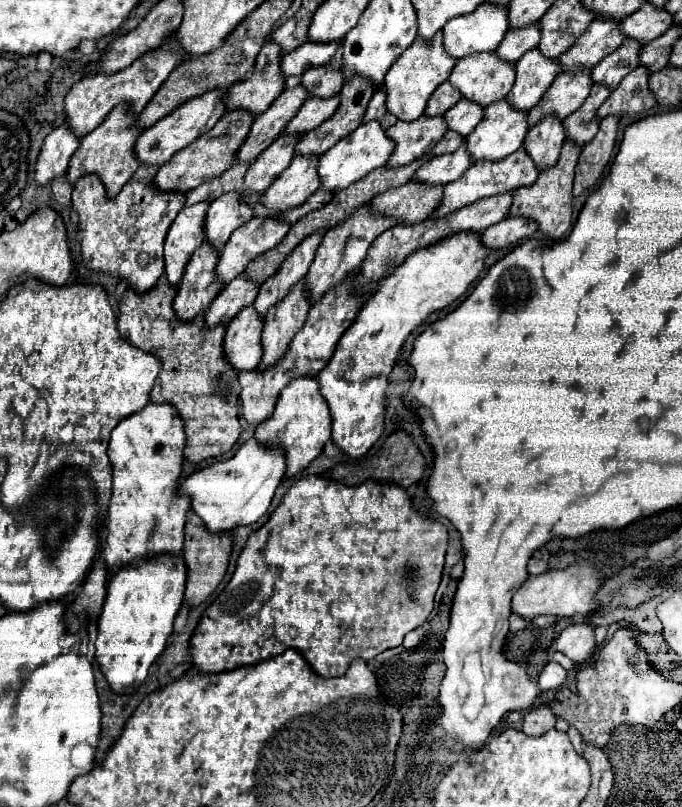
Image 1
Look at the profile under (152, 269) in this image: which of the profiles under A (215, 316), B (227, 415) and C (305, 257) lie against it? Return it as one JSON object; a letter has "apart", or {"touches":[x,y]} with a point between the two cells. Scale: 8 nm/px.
{"A":"apart","B":{"touches":[147,289]},"C":"apart"}

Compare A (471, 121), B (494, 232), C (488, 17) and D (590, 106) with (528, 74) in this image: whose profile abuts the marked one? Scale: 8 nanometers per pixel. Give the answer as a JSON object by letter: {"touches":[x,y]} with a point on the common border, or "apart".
{"A":"apart","B":"apart","C":"apart","D":"apart"}

